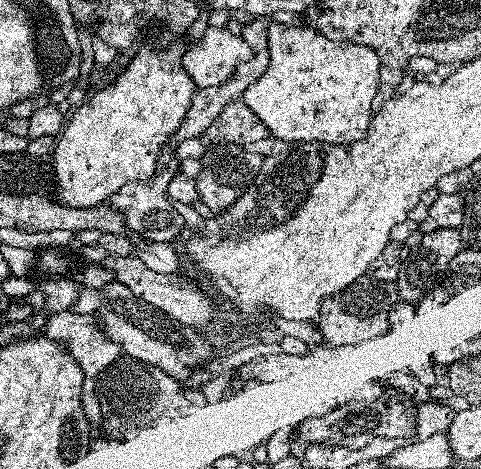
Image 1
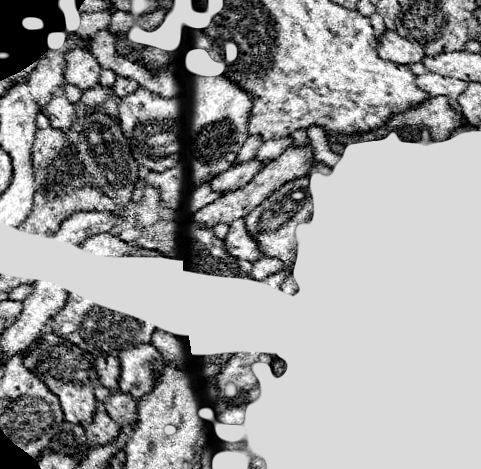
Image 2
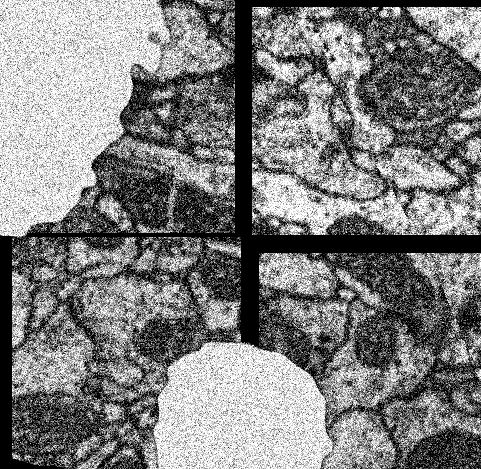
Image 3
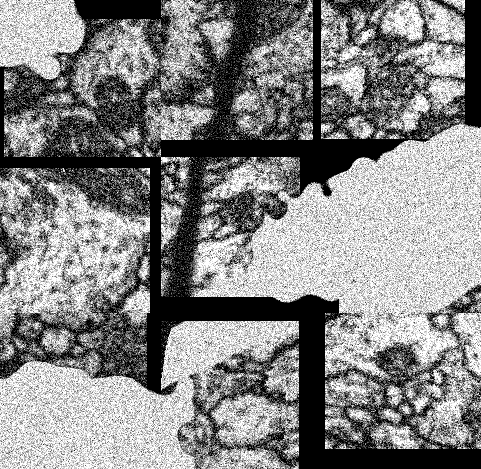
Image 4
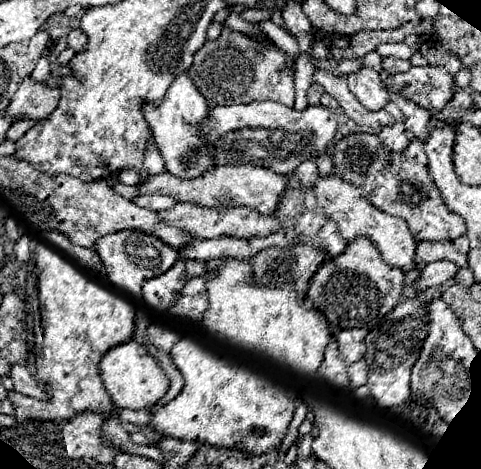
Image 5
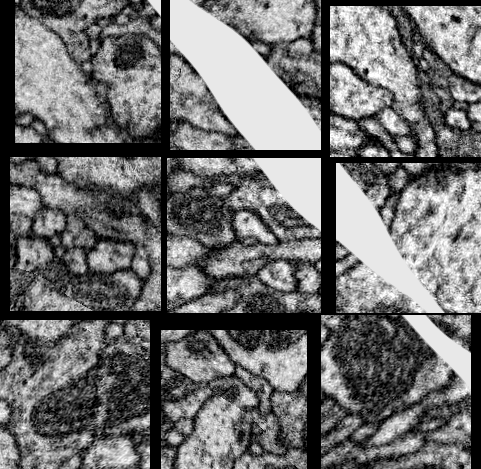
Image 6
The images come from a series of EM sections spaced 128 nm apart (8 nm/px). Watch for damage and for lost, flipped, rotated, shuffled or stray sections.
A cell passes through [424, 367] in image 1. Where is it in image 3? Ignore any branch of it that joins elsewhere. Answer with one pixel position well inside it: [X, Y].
[18, 288]

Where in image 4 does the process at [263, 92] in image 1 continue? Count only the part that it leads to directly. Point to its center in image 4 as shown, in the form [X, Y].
[375, 338]

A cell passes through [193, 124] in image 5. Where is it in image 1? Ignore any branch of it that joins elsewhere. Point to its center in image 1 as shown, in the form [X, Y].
[93, 351]

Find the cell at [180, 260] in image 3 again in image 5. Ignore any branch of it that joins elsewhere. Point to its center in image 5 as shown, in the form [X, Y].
[196, 220]

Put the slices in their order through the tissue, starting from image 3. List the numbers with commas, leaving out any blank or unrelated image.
3, 4, 6, 2, 5, 1

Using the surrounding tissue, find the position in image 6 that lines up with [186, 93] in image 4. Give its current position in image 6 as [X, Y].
[252, 376]

